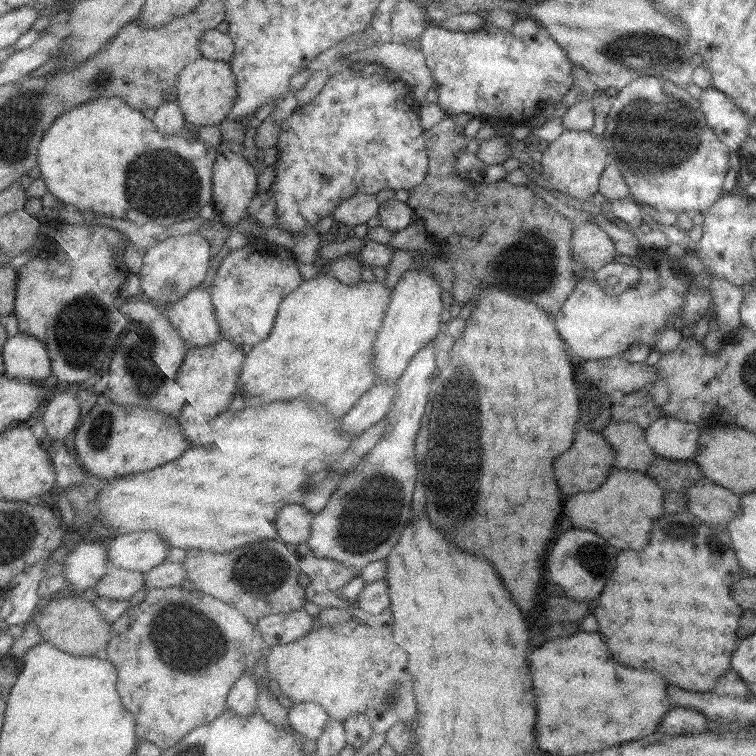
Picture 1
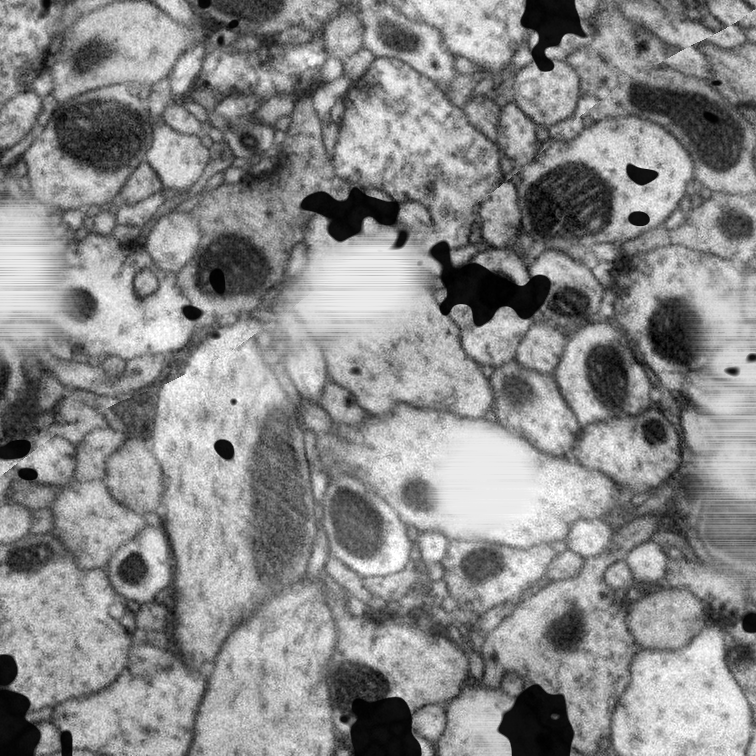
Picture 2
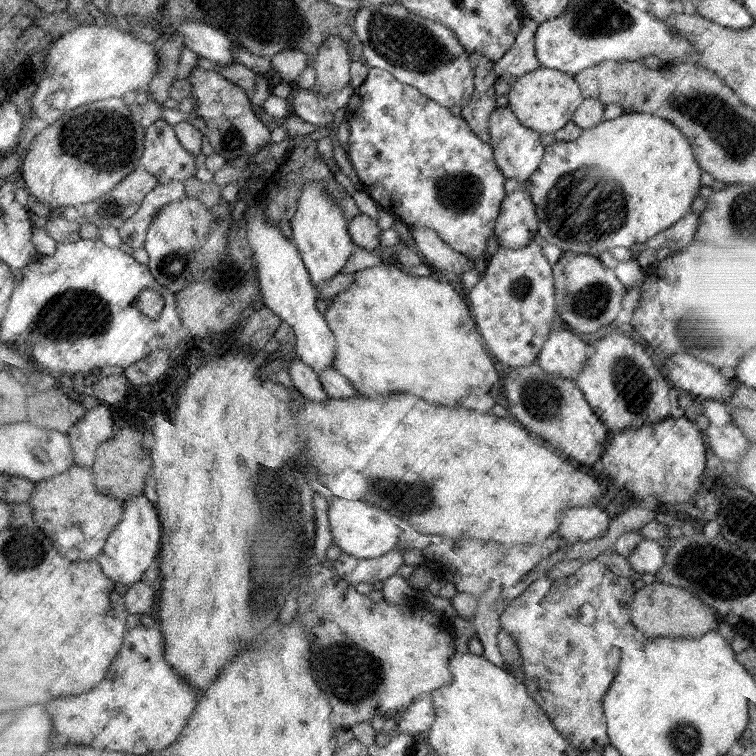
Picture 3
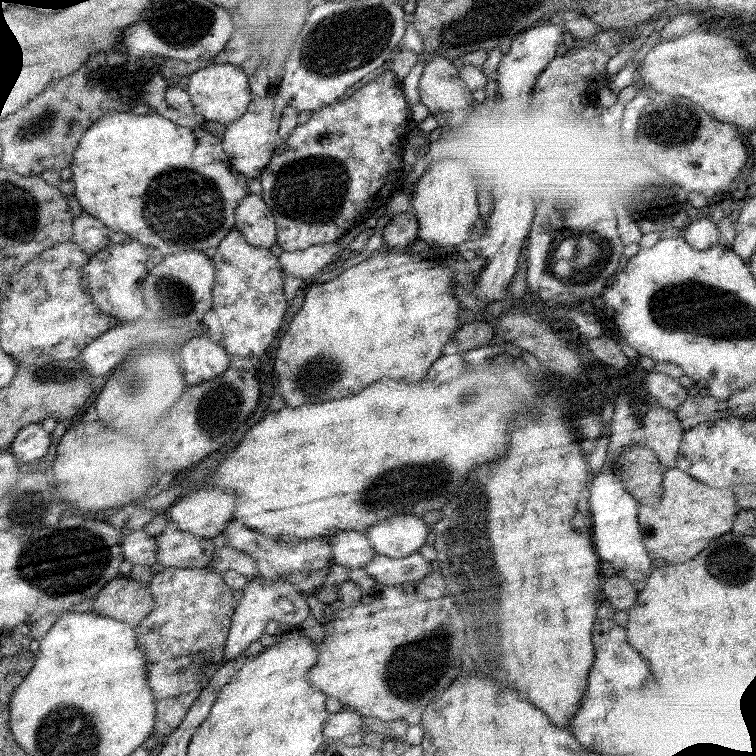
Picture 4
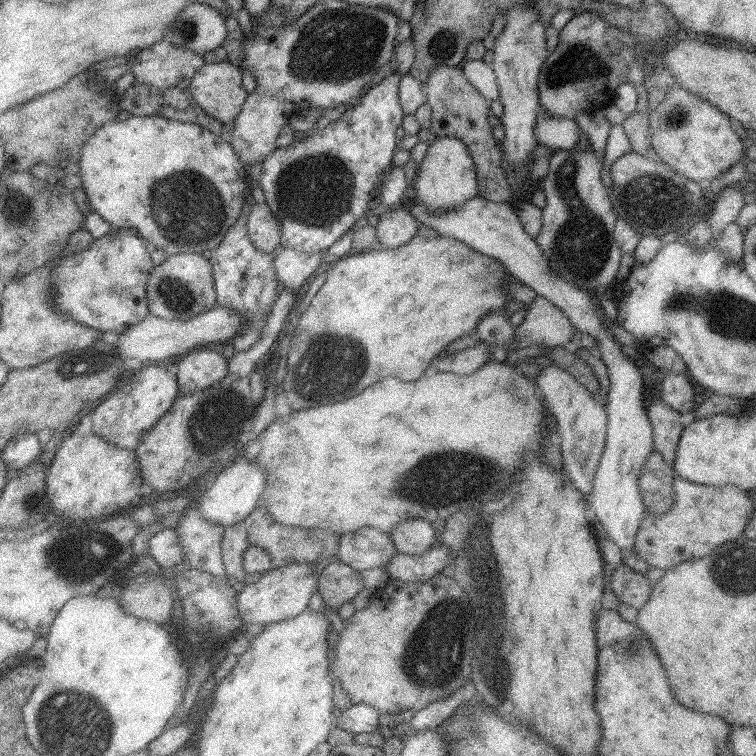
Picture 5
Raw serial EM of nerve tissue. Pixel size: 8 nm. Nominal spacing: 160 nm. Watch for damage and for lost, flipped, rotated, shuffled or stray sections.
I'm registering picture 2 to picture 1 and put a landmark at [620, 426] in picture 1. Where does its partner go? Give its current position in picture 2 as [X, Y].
[117, 442]

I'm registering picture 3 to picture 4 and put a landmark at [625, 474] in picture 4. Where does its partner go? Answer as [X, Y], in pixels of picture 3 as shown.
[120, 470]

